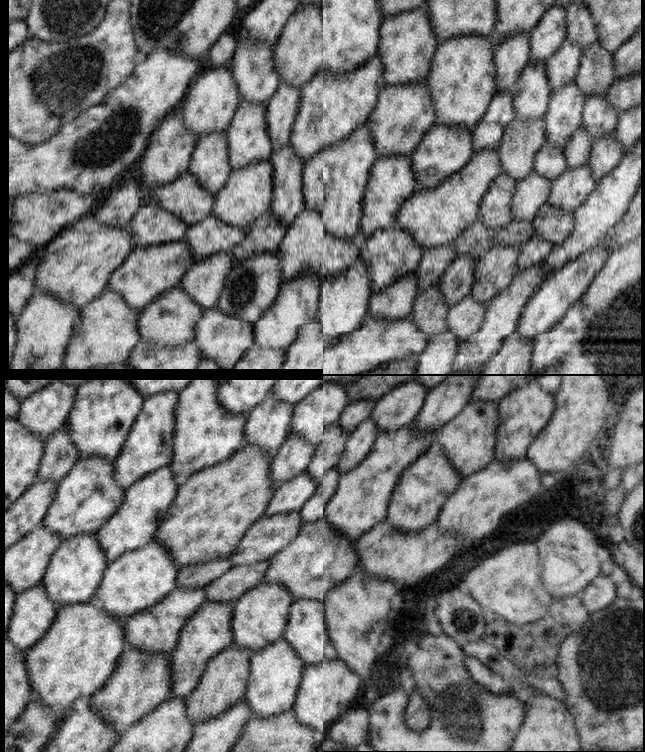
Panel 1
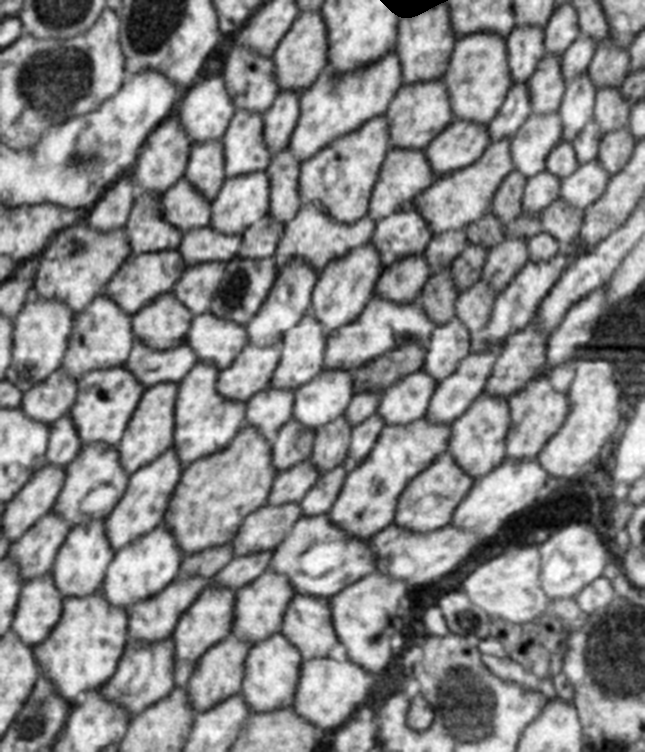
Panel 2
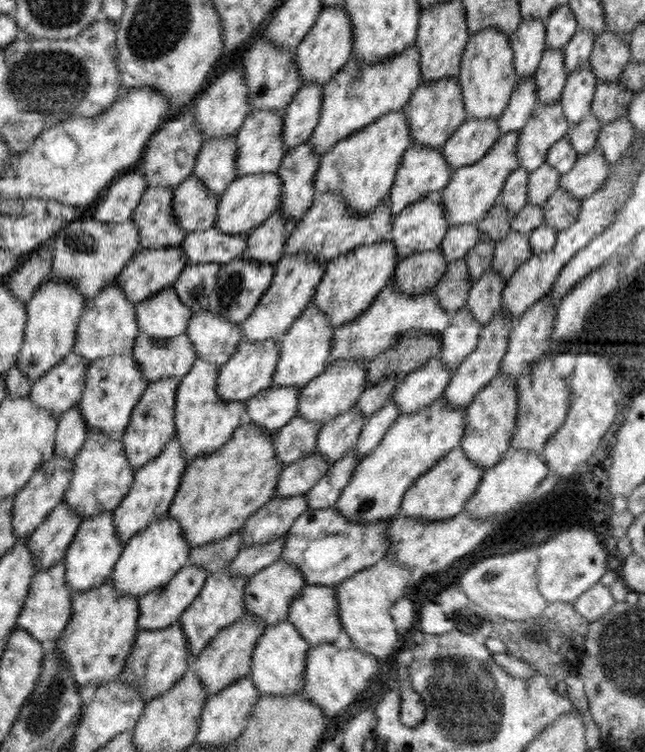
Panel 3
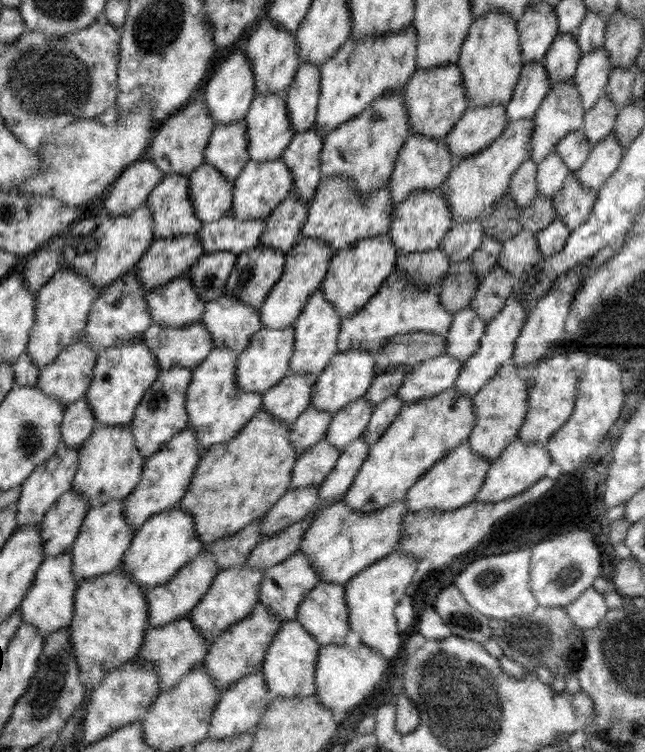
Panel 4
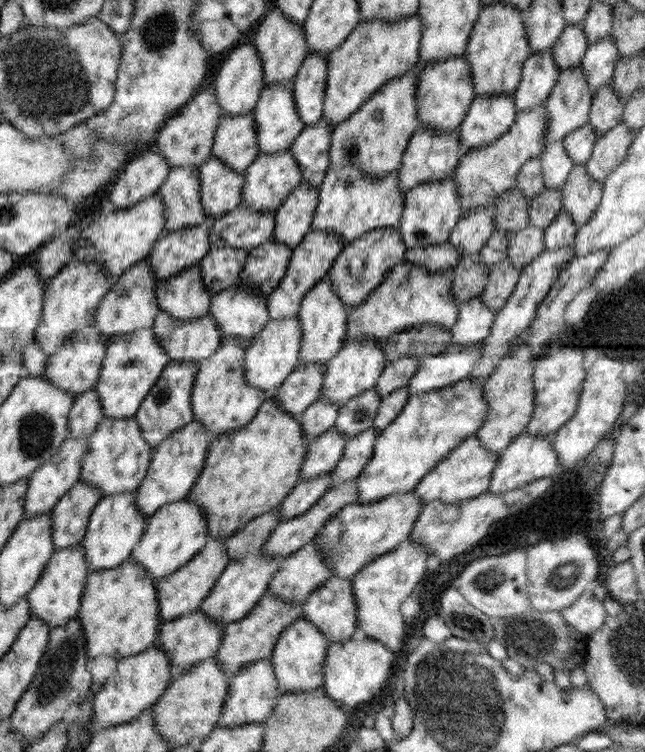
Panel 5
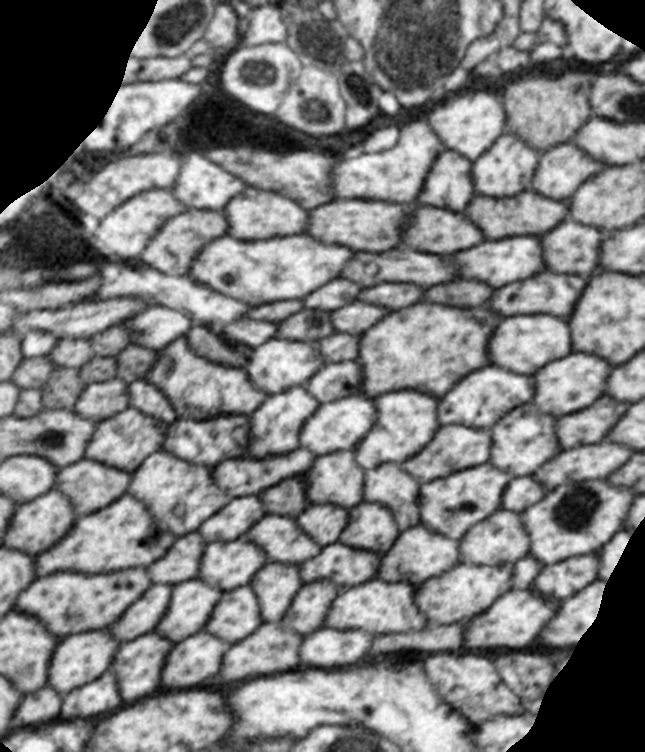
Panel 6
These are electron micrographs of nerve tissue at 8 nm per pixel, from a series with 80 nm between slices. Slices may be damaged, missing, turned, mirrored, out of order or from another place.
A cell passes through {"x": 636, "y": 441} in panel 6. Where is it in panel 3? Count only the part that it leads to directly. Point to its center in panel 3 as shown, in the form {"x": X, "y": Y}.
{"x": 7, "y": 585}

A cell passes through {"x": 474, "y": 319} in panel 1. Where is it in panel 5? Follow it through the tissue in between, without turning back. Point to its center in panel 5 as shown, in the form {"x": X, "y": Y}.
{"x": 504, "y": 277}

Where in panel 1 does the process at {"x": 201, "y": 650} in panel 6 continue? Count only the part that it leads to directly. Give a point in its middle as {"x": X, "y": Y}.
{"x": 209, "y": 105}

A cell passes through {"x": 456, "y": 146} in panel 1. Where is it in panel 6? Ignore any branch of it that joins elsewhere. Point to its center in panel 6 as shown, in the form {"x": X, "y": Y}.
{"x": 18, "y": 478}

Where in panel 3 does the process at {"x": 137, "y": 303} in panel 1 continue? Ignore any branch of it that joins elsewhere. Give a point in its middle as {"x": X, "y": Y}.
{"x": 149, "y": 271}

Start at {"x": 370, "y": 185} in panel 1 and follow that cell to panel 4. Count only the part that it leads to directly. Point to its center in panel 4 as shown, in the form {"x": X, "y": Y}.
{"x": 423, "y": 164}

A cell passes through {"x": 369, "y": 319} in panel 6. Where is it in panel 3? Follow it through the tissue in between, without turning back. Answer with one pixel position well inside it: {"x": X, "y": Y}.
{"x": 296, "y": 479}

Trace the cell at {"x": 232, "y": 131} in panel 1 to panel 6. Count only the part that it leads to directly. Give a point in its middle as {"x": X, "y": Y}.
{"x": 189, "y": 607}

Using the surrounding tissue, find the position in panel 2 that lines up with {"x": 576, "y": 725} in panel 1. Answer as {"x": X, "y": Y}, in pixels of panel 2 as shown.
{"x": 575, "y": 718}

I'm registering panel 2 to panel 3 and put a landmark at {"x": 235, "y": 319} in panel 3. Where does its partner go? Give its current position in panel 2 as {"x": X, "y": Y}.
{"x": 247, "y": 312}

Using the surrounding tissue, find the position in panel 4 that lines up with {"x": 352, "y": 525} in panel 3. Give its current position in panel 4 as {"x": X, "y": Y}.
{"x": 353, "y": 525}

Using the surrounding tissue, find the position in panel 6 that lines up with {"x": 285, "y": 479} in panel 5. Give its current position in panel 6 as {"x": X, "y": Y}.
{"x": 416, "y": 318}

